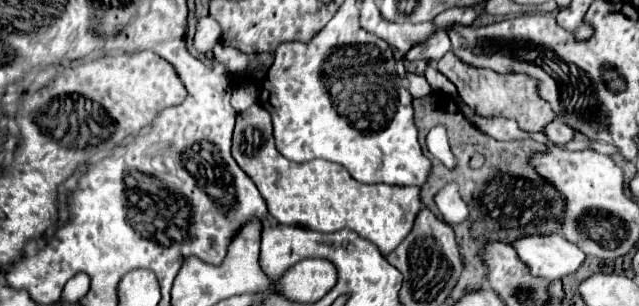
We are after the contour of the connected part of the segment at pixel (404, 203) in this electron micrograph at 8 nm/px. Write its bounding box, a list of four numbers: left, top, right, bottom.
[233,105,423,255]

